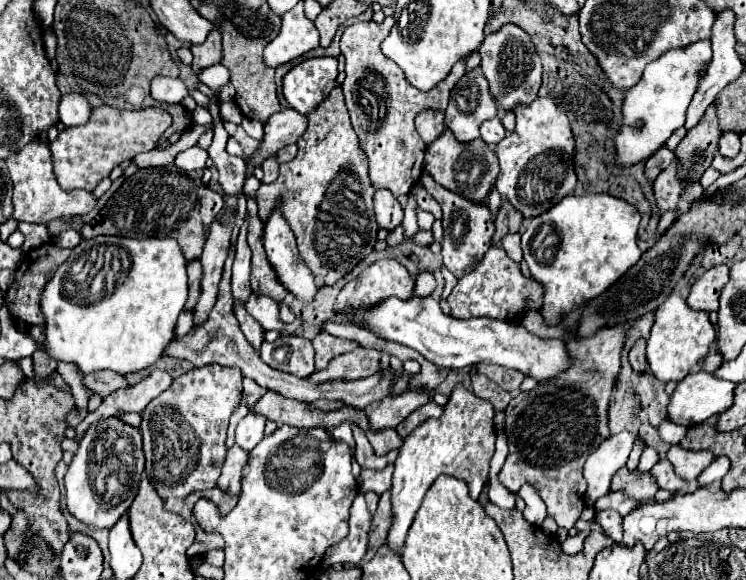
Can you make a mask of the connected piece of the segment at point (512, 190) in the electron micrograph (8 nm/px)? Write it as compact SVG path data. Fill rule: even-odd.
M552 94L540 96L530 104L516 106L514 114L514 132L506 134L494 146L500 162L496 188L524 216L540 216L544 210L550 210L562 198L570 196L578 184L574 168L576 140L566 112L556 104L556 98Z

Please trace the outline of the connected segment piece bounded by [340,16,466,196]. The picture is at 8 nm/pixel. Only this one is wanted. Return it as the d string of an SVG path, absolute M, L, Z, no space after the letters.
M386 16L384 22L356 22L346 26L340 48L346 58L346 80L342 82L346 106L350 110L352 126L364 144L364 152L370 162L370 178L374 188L388 188L394 196L408 194L408 190L420 180L424 170L424 150L426 144L414 128L414 118L424 108L446 110L450 90L466 72L466 62L458 60L450 74L438 82L432 90L422 92L416 86L408 84L404 72L396 62L388 60L380 52L382 40L390 34L394 24L392 16Z

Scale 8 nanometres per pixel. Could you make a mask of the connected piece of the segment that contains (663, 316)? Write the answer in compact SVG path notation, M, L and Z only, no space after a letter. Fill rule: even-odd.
M703 253L694 258L690 268L687 270L684 278L676 284L672 294L666 298L666 302L656 310L656 320L652 324L652 332L648 338L648 348L646 348L646 358L652 374L660 382L680 382L684 376L690 374L690 370L698 364L708 354L708 346L716 338L716 330L708 318L708 312L702 310L692 310L686 306L686 300L680 295L681 285L690 281L695 271L700 267Z

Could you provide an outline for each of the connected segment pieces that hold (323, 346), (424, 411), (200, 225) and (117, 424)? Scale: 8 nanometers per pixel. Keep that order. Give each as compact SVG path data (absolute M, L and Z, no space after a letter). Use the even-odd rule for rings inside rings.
M318 332L316 338L312 340L314 350L316 350L316 370L322 370L328 366L328 362L338 356L338 354L346 354L352 352L356 348L360 348L358 342L354 340L346 340L346 338L336 338L328 332Z
M422 406L418 410L414 410L402 424L396 426L396 432L404 438L406 434L410 434L420 422L428 420L428 418L438 418L442 414L442 408L440 406Z
M156 166L156 168L140 168L136 174L124 180L124 184L112 194L100 214L82 228L82 238L94 238L100 234L112 236L130 236L130 238L146 238L146 236L168 236L180 242L184 256L188 260L198 258L202 254L202 246L206 242L208 222L220 214L224 208L224 198L210 190L200 174L184 172L176 166Z
M102 418L102 420L98 420L98 422L94 422L88 430L86 430L86 434L84 434L84 438L80 438L80 446L78 446L78 450L76 450L76 454L74 454L74 460L70 462L70 466L68 466L68 472L66 472L66 478L64 478L64 486L66 486L66 504L68 504L68 510L70 510L70 514L74 514L78 520L82 520L82 522L86 522L86 524L92 524L92 526L96 526L96 528L112 528L118 520L120 520L120 516L128 510L128 506L130 506L130 498L128 500L124 500L124 502L120 502L120 504L110 504L110 502L104 502L104 498L94 490L94 486L92 486L92 480L90 480L90 452L92 452L92 448L94 448L94 442L96 442L96 438L106 430L106 428L112 428L112 430L116 430L118 434L124 434L124 436L130 436L132 438L132 442L134 442L134 456L136 456L136 472L134 472L134 480L138 482L138 478L140 478L140 472L144 470L144 452L142 452L142 436L140 436L140 432L138 432L138 428L134 428L134 426L130 426L130 424L126 424L126 422L122 422L120 418Z

